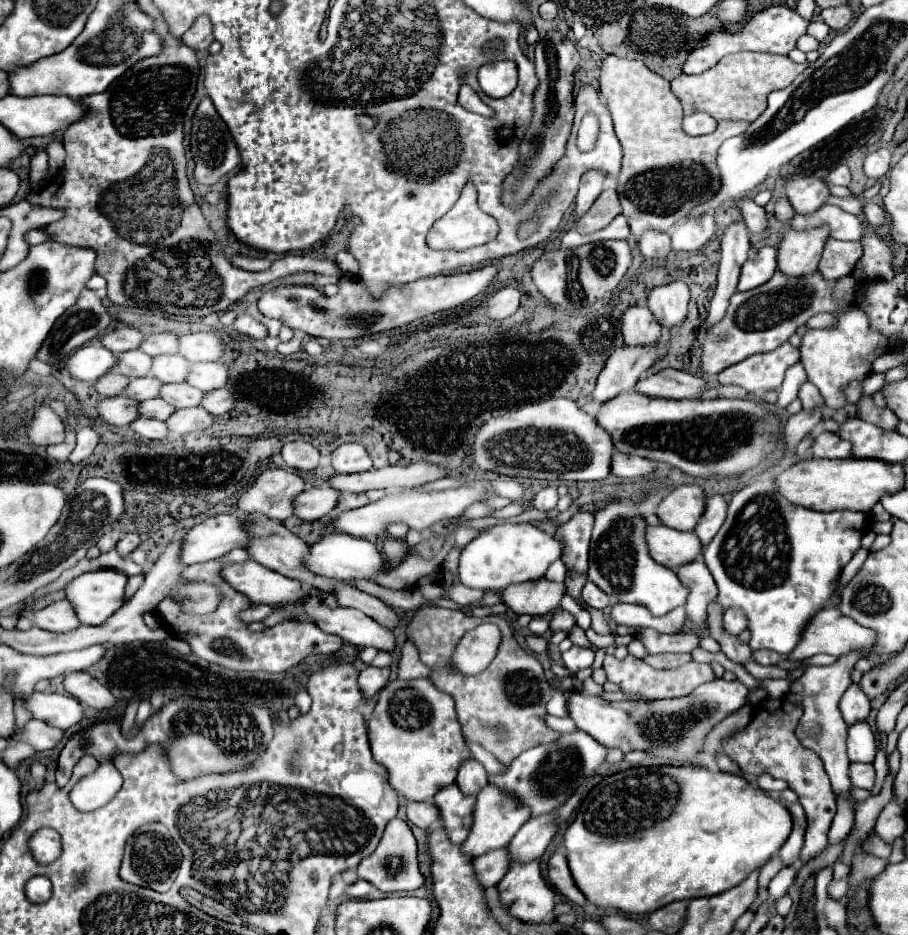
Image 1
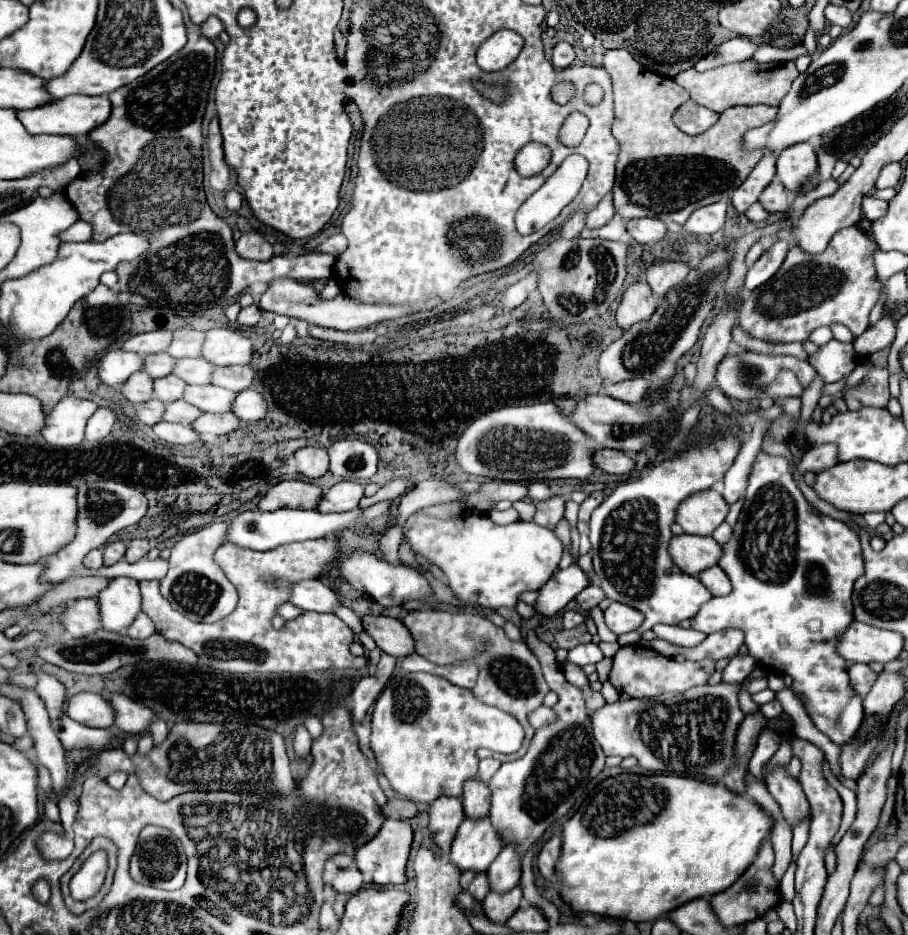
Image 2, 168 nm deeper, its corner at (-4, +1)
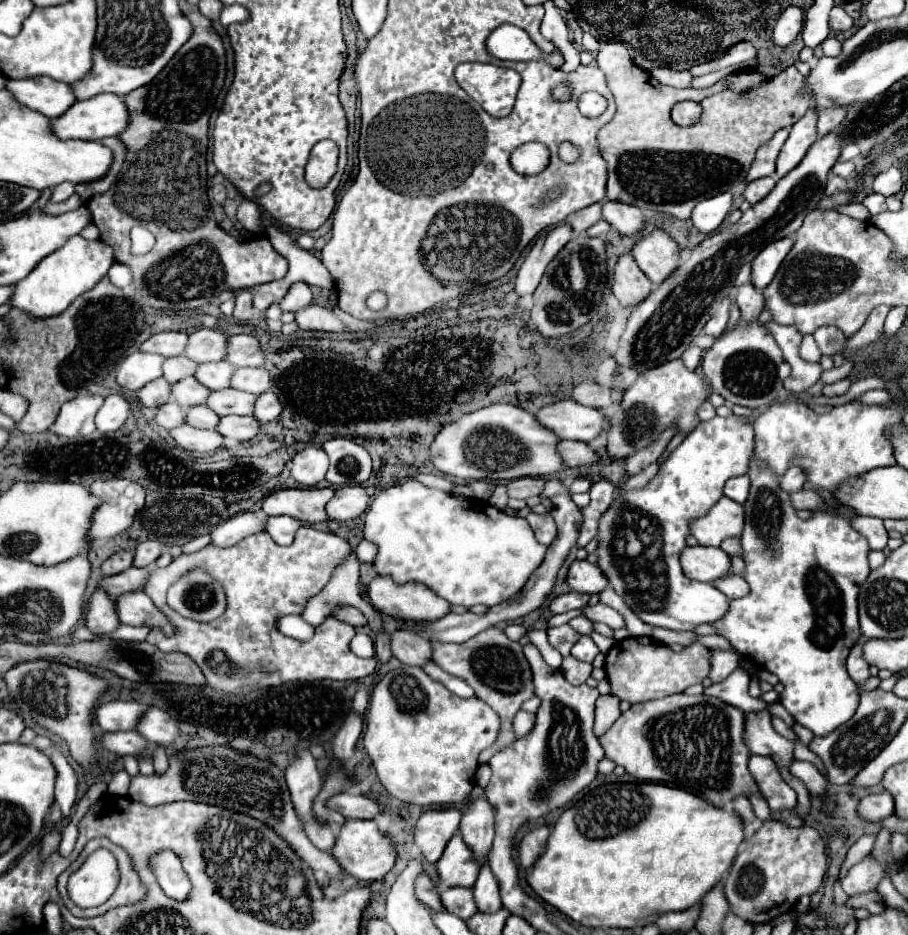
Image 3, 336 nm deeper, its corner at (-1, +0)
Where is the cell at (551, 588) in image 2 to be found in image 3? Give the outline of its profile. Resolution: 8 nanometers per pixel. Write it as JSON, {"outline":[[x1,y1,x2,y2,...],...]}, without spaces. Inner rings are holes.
{"outline":[[574,561,568,569,568,587,580,593,602,593,608,587,606,575,594,563]]}

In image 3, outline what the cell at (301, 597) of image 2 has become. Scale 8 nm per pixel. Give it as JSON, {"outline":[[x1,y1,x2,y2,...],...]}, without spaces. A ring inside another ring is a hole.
{"outline":[[342,607,342,609,338,609,338,613,334,617,348,623,348,625,352,625,352,627,366,627,368,625,366,617,354,607]]}

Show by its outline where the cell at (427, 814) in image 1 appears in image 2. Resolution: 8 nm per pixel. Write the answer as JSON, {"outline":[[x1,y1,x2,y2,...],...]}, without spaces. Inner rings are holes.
{"outline":[[389,800,387,808,385,808,385,816,393,816,393,818,401,818,401,820,409,820,415,818,419,814,419,806,411,800]]}

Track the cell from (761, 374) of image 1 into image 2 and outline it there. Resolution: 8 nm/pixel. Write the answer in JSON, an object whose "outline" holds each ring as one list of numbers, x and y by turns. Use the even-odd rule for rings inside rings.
{"outline":[[781,370,775,378,775,382,771,382,765,390,765,394,773,396,773,398,787,398,787,396,801,396,803,388,797,380,797,376,791,370]]}

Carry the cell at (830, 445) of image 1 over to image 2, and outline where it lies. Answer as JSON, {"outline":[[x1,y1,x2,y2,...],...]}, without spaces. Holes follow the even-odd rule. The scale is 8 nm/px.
{"outline":[[819,444,819,446,811,446,805,456,801,458,799,470,813,470,813,472,821,472,825,468,831,468,833,464,837,464,837,444]]}

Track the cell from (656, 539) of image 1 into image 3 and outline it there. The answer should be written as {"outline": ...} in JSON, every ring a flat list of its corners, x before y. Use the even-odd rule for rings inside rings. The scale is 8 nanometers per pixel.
{"outline":[[686,547,680,555,684,575,698,581,716,581,730,575,732,561,720,547]]}

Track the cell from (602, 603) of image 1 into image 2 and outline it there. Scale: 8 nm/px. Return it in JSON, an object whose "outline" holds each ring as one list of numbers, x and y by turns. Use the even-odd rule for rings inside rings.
{"outline":[[589,584,579,596,577,596,577,602,583,610,591,610,595,606,599,606,599,602,605,600,605,592,597,586,597,584]]}

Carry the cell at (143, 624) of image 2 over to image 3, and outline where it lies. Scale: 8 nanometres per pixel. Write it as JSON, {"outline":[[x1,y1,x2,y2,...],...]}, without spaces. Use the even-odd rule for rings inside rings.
{"outline":[[120,625,120,627,112,633,112,639,118,639,118,641,144,641,148,633,150,633,150,629,146,629,146,627]]}

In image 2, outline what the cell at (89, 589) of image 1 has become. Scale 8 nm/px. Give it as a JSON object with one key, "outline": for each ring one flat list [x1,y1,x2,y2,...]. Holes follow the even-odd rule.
{"outline":[[127,576,111,578,107,588,103,588,95,600,99,606,103,628,121,632,123,628,131,626,137,612,141,610,139,582]]}

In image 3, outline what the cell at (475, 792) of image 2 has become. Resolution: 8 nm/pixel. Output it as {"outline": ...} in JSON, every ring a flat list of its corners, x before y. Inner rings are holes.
{"outline":[[474,799,462,809,460,833,464,843,472,849,474,859,480,867,486,865,486,853,494,839,494,807,486,799]]}

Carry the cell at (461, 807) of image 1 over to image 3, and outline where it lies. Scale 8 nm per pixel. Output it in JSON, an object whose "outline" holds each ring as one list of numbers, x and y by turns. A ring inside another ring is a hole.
{"outline":[[458,809,422,813,414,827,414,843,418,845,426,861,436,863,440,859,446,843,450,841,450,837,456,835,458,823,460,823]]}

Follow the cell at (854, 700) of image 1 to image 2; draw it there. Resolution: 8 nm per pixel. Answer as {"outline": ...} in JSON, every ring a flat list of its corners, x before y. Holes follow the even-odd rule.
{"outline":[[849,664,847,670,849,670,847,674,849,674,849,678,851,678,853,690,855,690,861,698,865,698,867,692,869,692,869,688,871,688,873,682,877,680,877,674,875,674,869,666,865,666,865,664]]}

